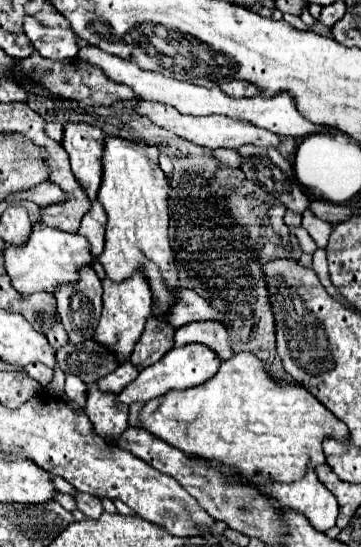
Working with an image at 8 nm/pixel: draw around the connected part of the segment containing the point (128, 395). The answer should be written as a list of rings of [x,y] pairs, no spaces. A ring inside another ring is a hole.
[[[185,344],[183,348],[173,348],[171,352],[167,352],[167,356],[163,356],[163,360],[155,362],[149,368],[143,368],[143,372],[139,372],[139,376],[127,388],[123,388],[117,400],[123,404],[147,402],[151,398],[163,396],[169,390],[181,390],[203,384],[205,380],[215,376],[219,364],[221,364],[219,356],[215,356],[215,352],[211,352],[211,348],[207,348],[205,344]]]

